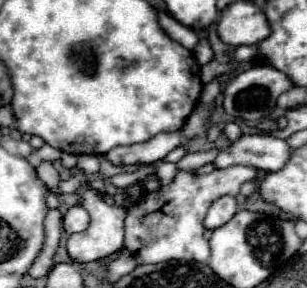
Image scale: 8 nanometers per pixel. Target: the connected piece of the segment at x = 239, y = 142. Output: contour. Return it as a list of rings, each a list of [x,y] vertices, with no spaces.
[[[243,134],[219,152],[219,156],[215,158],[215,166],[227,168],[233,164],[241,164],[273,172],[289,160],[289,152],[291,148],[285,140],[263,134]]]

